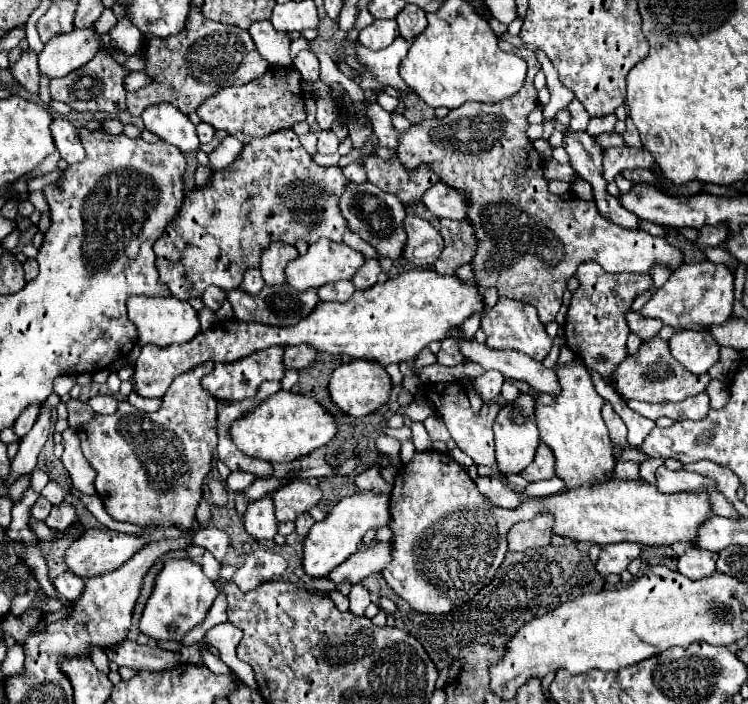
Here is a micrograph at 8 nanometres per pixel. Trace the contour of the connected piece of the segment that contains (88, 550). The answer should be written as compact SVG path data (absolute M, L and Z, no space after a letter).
M91 527L85 529L85 533L71 543L67 549L67 567L79 575L79 577L95 577L95 575L105 575L109 571L115 571L121 567L127 559L131 559L149 539L143 533L123 533L115 529L105 529L105 527Z

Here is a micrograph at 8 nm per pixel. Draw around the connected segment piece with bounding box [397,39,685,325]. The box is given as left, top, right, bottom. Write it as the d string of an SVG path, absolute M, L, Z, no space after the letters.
M499 39L499 47L507 53L519 55L529 65L525 85L521 87L519 93L515 93L511 99L491 105L465 103L449 111L449 115L443 119L425 119L421 123L415 123L409 127L409 131L399 133L399 145L397 145L399 159L405 167L417 169L421 163L427 163L433 171L437 171L437 175L445 185L463 189L471 199L469 223L473 225L479 239L479 251L477 257L473 259L477 283L481 287L491 287L491 285L497 287L501 297L535 305L541 323L547 325L555 321L559 313L567 279L575 275L577 265L583 261L597 261L609 273L623 273L623 271L649 273L655 265L663 265L669 267L671 271L677 271L685 263L685 257L681 249L671 245L667 239L653 237L643 229L631 231L619 227L599 213L595 201L583 201L575 193L565 193L565 195L549 193L549 181L545 179L543 173L543 159L539 151L533 147L531 139L527 137L529 129L527 115L539 103L533 79L541 69L541 63L535 59L535 53L527 47L517 49L505 39Z

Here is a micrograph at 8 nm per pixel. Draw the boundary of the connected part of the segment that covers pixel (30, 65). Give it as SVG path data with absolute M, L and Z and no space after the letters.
M27 47L21 55L19 61L15 61L11 65L11 73L13 73L13 79L19 81L27 91L31 93L37 93L39 91L39 77L37 77L37 53Z

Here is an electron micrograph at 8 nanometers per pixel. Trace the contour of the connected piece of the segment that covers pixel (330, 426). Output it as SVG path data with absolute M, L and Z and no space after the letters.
M279 391L265 399L253 413L245 415L231 427L235 445L253 457L261 457L269 463L289 463L309 455L311 451L327 445L337 435L335 417L313 397L305 397L293 391Z

